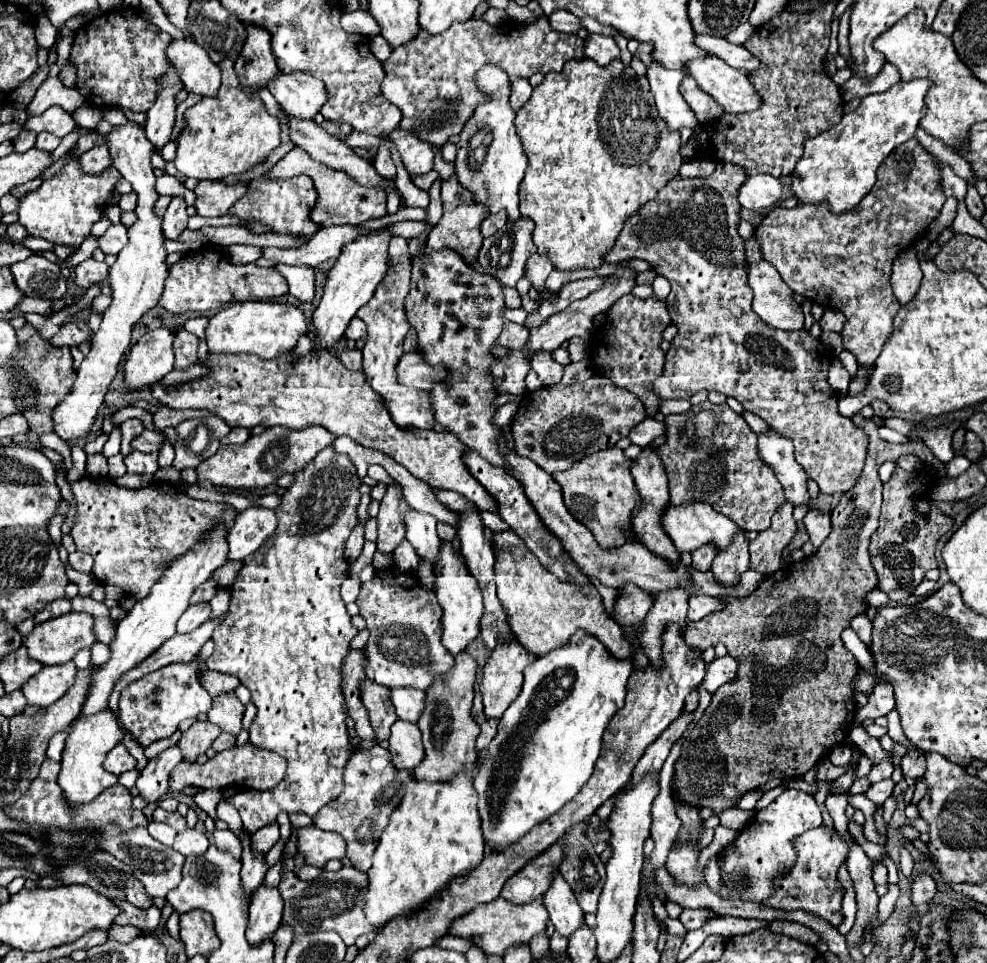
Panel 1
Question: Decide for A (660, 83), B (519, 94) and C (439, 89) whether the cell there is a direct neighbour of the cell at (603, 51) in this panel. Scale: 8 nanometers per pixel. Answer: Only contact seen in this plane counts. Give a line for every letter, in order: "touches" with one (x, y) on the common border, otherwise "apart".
A: apart
B: apart
C: touches (583, 49)

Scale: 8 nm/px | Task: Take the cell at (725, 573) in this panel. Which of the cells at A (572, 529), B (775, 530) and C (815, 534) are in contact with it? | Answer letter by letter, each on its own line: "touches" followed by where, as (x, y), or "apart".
A: touches (722, 584)
B: touches (748, 555)
C: apart

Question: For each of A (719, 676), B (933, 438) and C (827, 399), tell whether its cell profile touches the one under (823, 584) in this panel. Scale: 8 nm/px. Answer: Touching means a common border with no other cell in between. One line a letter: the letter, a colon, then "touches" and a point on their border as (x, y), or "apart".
A: touches (735, 672)
B: touches (931, 452)
C: touches (865, 455)

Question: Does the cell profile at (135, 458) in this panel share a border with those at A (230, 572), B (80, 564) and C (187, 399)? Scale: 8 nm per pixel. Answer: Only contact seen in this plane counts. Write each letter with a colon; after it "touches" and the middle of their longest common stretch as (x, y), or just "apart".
A: apart
B: apart
C: apart

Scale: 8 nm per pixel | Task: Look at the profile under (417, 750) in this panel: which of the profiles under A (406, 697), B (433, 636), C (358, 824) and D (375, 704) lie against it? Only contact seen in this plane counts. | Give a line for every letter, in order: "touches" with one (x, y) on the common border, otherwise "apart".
A: touches (407, 721)
B: apart
C: touches (395, 765)
D: touches (390, 729)

